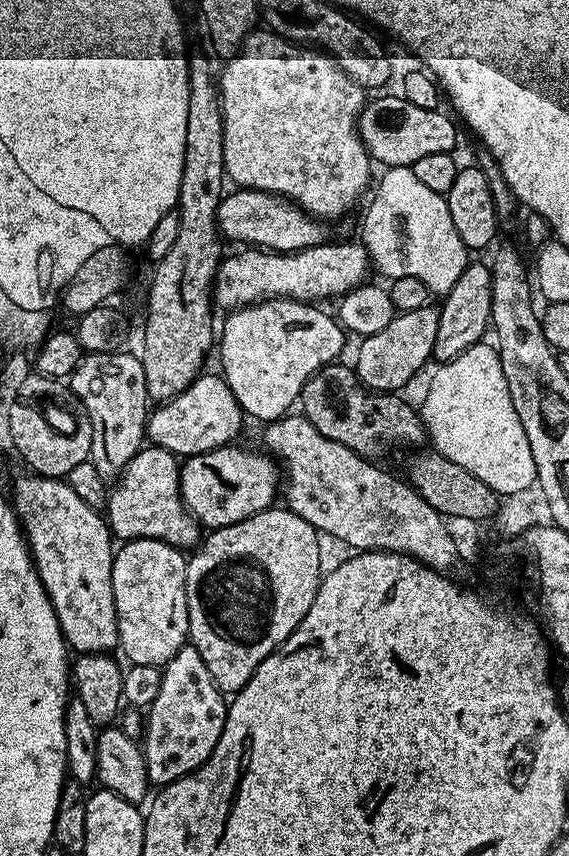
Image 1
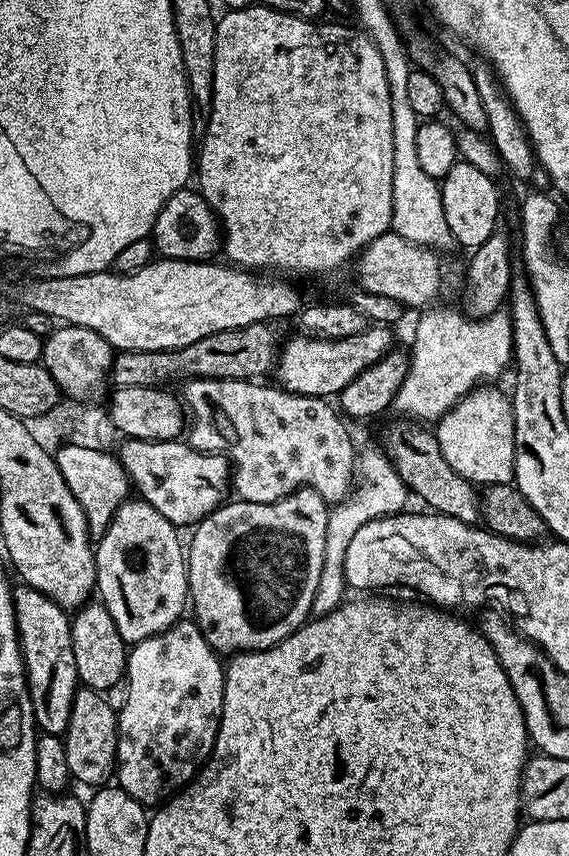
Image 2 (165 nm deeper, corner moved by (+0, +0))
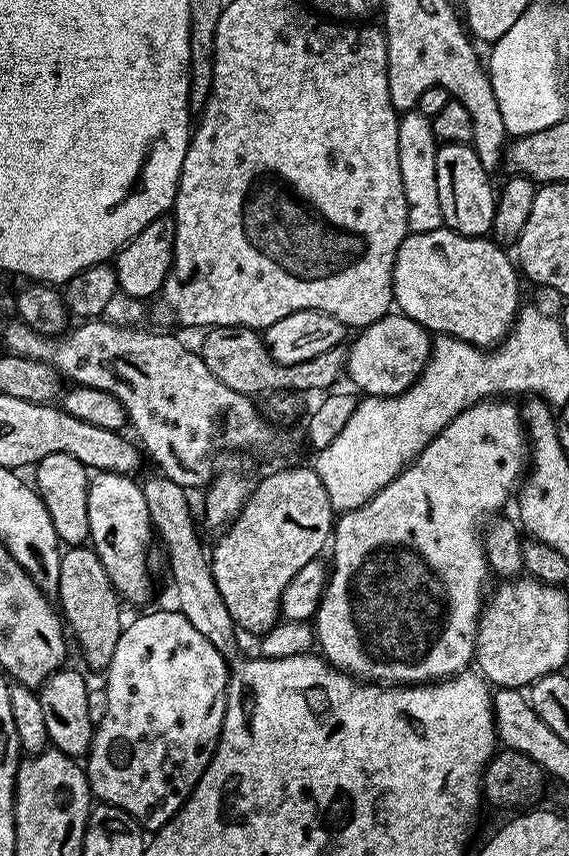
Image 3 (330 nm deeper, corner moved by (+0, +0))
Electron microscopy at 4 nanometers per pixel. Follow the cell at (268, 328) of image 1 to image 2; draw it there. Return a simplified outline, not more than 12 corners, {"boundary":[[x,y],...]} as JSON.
{"boundary":[[388,326],[283,341],[279,387],[335,397],[394,348]]}

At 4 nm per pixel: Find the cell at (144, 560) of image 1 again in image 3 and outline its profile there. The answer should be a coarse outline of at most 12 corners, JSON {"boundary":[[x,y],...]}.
{"boundary":[[88,481],[91,547],[121,601],[152,596],[143,487]]}

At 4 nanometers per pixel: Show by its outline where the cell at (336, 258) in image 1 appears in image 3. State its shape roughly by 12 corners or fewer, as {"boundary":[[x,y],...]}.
{"boundary":[[495,239],[398,246],[392,299],[429,333],[491,349],[522,307]]}

